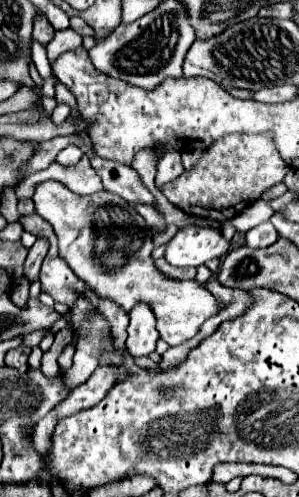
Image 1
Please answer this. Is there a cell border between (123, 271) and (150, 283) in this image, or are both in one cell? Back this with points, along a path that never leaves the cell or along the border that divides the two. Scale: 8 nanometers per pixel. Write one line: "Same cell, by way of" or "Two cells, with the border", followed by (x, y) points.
Same cell, by way of (137, 275)

